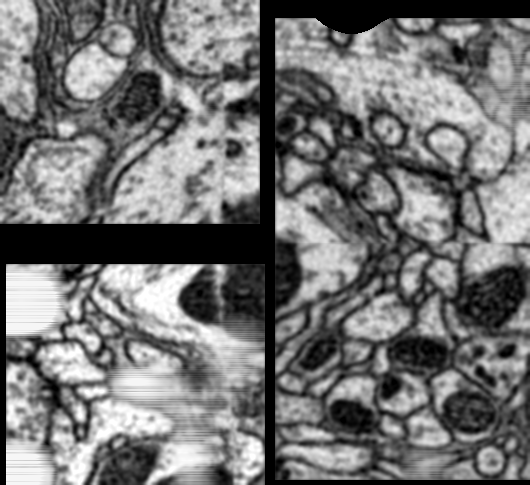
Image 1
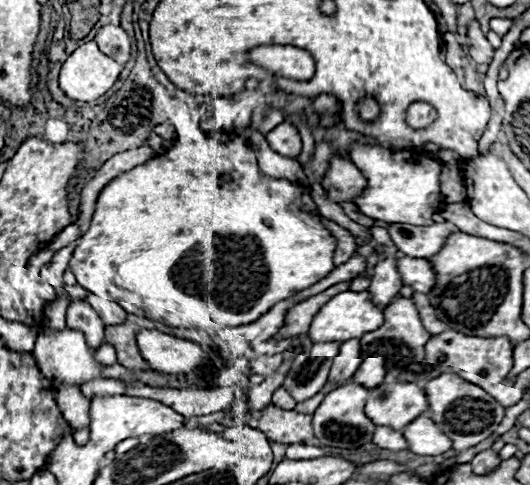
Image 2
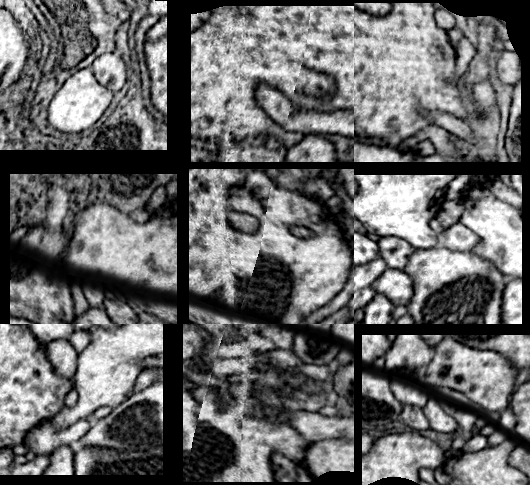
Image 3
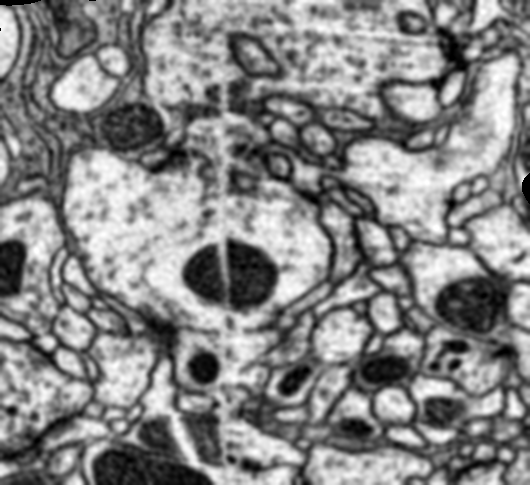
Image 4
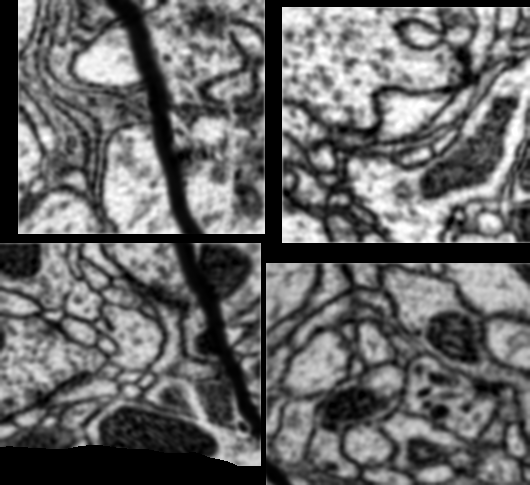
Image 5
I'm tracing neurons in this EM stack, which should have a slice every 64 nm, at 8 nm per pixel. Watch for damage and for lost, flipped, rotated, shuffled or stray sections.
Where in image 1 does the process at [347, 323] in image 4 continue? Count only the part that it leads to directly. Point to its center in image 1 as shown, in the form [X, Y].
[383, 318]

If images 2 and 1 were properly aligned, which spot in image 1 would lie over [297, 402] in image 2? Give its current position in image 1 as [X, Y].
[301, 387]

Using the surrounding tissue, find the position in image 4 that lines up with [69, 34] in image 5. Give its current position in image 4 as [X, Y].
[45, 61]

